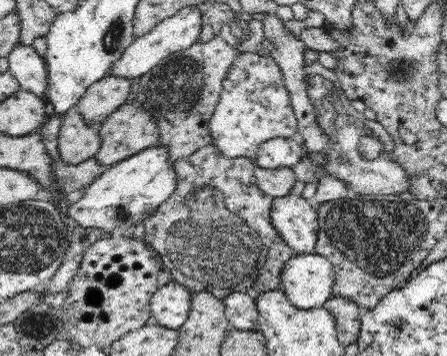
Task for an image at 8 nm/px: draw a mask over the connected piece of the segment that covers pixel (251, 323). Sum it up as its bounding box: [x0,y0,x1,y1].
[222,292,258,330]

